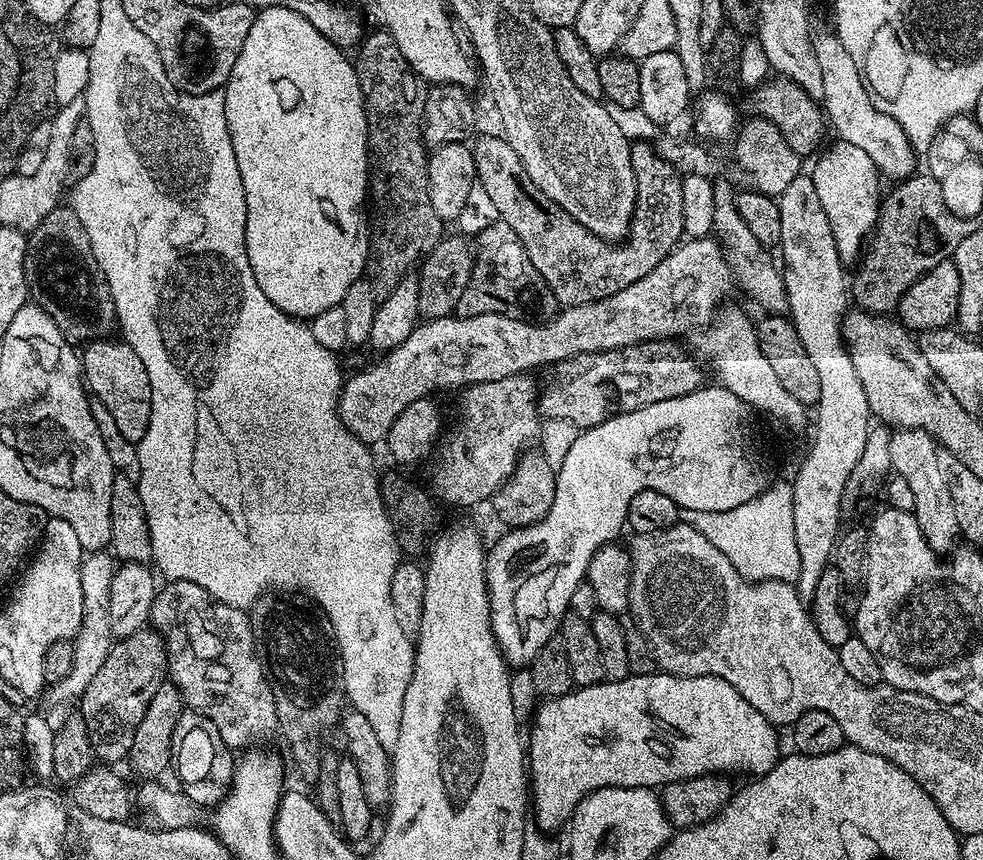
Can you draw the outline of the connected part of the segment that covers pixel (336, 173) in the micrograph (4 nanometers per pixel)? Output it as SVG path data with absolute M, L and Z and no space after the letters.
M262 8L256 13L256 21L250 26L250 34L246 34L246 42L242 42L242 54L238 54L238 62L234 62L234 70L222 89L230 142L234 146L234 158L238 158L242 190L246 190L246 254L250 258L254 278L262 294L266 294L266 298L270 298L270 302L274 302L278 310L305 322L322 314L322 310L340 307L340 303L346 298L346 290L350 290L353 282L365 275L368 263L368 119L364 109L364 95L356 77L353 61L344 56L347 55L342 49L322 34L318 34L318 30L314 30L314 26L310 26L310 22L302 18L302 14L294 14L294 10L285 8Z

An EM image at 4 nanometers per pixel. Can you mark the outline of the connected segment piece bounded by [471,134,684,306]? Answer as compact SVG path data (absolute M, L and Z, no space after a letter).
M503 135L484 136L477 144L471 145L474 154L474 166L476 167L476 179L482 190L485 192L485 200L489 200L494 204L499 219L506 222L506 226L510 226L510 230L514 230L514 234L518 234L518 238L522 242L522 246L526 250L526 254L530 258L530 262L534 262L534 270L538 270L538 274L542 274L542 278L546 278L546 282L550 286L550 290L556 295L557 301L561 305L571 306L573 304L589 304L590 302L598 302L602 298L610 298L614 294L618 294L618 290L626 290L626 286L630 286L634 282L638 282L642 278L646 278L646 274L650 274L650 270L654 270L654 266L658 266L658 262L662 262L668 257L673 248L681 243L684 236L684 227L682 226L682 176L678 169L670 162L666 162L664 158L656 153L655 147L651 143L632 144L632 170L636 179L636 202L632 209L632 218L630 221L630 231L623 241L619 244L616 242L602 239L595 236L590 230L586 230L586 226L582 226L582 222L578 222L574 218L570 218L570 214L566 214L566 210L562 210L562 206L558 206L550 198L546 198L546 194L542 194L542 190L538 190L538 186L534 186L534 182L530 182L530 174L526 174L526 166L522 166L522 158L518 158L518 154L514 154L514 150L508 145Z

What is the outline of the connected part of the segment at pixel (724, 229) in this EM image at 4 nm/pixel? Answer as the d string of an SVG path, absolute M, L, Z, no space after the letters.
M713 183L714 192L714 226L712 227L715 239L720 241L720 246L724 250L724 257L728 259L728 265L732 267L733 277L737 281L744 283L744 288L761 304L768 314L784 314L788 310L788 295L784 285L784 272L779 267L776 268L768 261L765 249L750 234L746 222L742 222L742 214L738 214L736 205L736 192L728 184Z

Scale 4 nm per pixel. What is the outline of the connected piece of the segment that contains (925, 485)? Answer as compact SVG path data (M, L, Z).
M902 428L891 434L893 436L888 440L888 460L893 468L891 471L897 476L906 478L906 486L914 490L912 512L926 542L938 554L951 553L957 547L960 527L954 514L954 498L948 485L949 473L946 468L944 472L944 464L940 461L942 452L937 441L932 439L929 432L917 428Z

